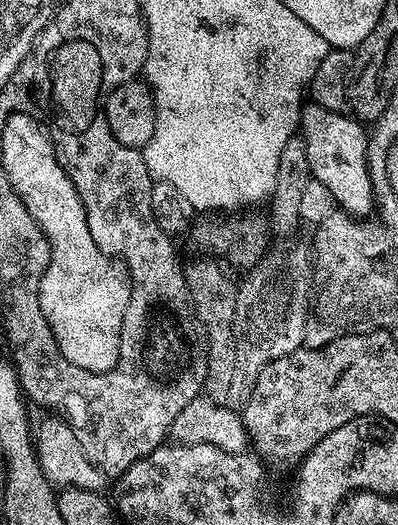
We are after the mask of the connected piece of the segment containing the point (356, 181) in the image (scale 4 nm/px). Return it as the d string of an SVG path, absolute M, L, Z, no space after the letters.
M312 101L300 112L298 135L305 143L311 178L326 185L335 206L353 217L371 216L368 214L373 214L374 196L368 176L369 132L365 124L343 110L331 111Z

